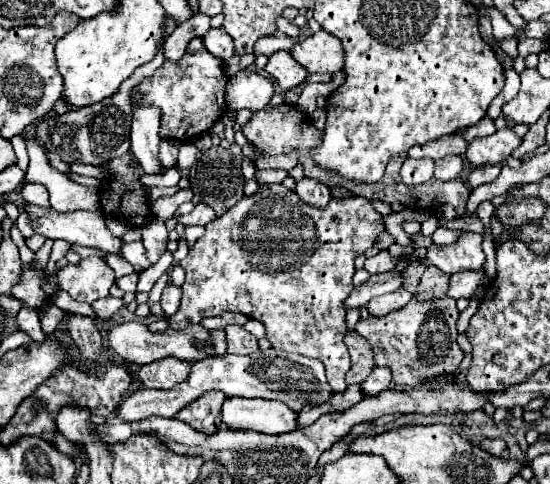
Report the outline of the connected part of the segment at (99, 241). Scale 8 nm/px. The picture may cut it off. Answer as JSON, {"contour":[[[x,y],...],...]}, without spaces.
{"contour":[[[25,204],[25,210],[29,212],[31,216],[31,224],[33,224],[33,230],[37,234],[43,234],[45,238],[51,238],[51,240],[67,240],[69,244],[77,244],[77,246],[89,246],[89,248],[95,248],[95,250],[101,250],[105,256],[123,256],[121,254],[121,246],[123,246],[123,240],[113,236],[113,232],[105,226],[103,222],[103,216],[101,212],[85,212],[85,210],[77,210],[77,212],[67,212],[67,214],[61,214],[61,212],[55,212],[55,210],[43,210],[39,206],[33,206],[33,204]]]}

